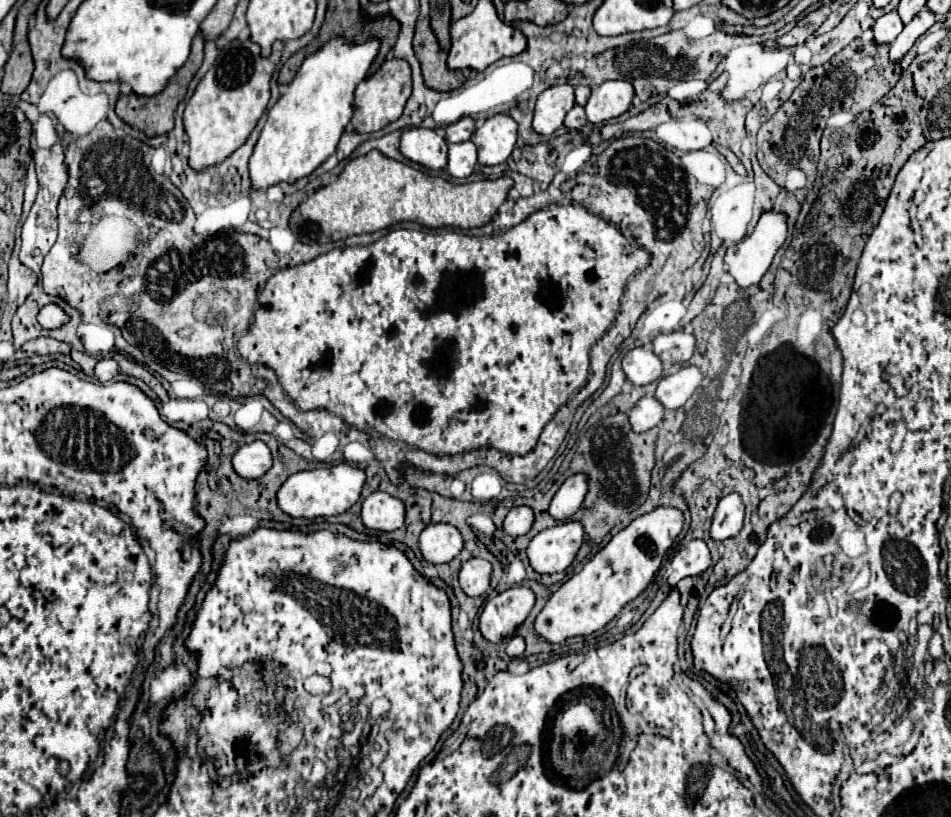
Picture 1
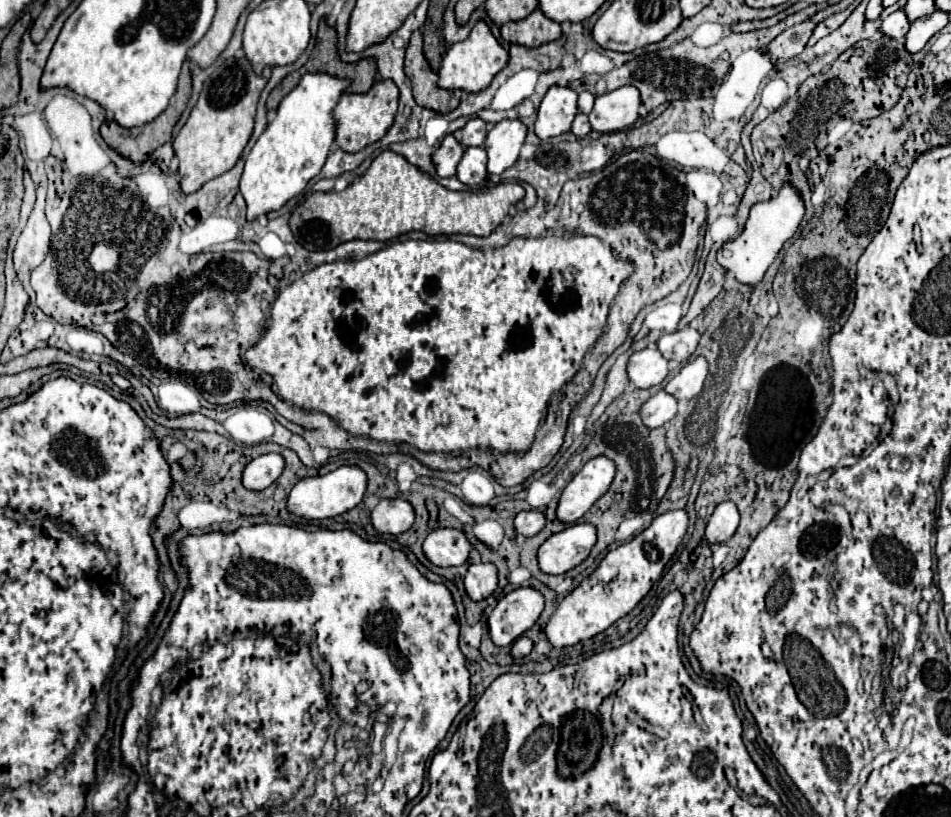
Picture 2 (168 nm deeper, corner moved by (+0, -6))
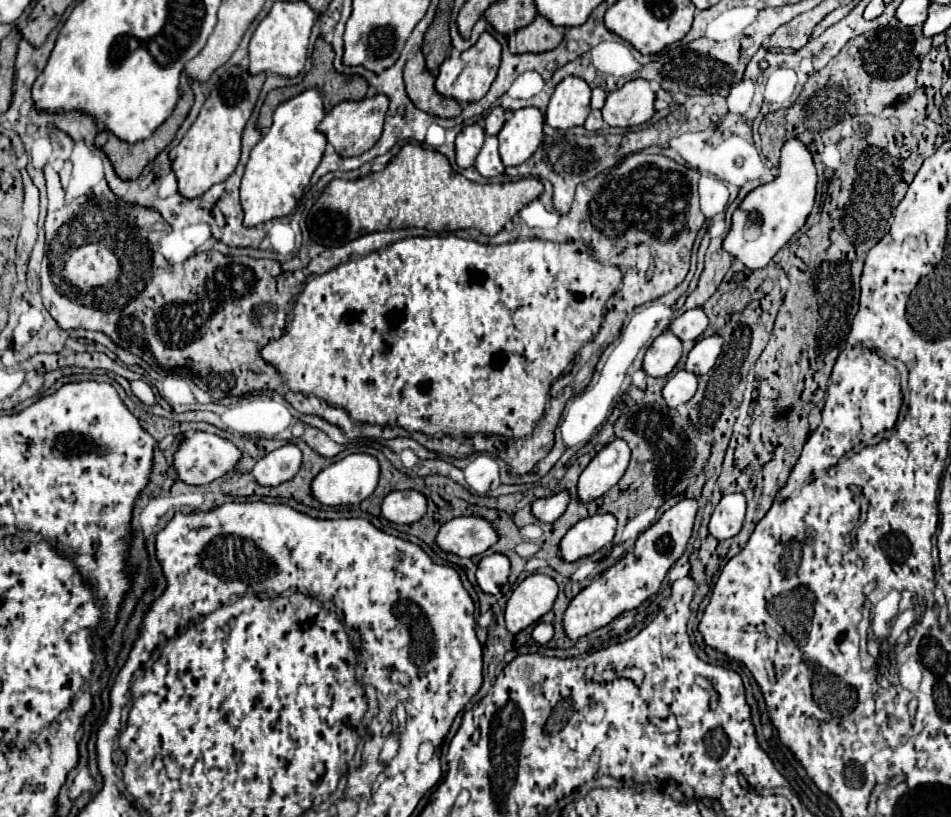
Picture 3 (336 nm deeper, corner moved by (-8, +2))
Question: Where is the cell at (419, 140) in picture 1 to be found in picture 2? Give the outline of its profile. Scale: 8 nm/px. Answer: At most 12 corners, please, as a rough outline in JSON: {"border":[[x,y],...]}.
{"border":[[446,135],[432,155],[440,177],[454,177],[464,145]]}

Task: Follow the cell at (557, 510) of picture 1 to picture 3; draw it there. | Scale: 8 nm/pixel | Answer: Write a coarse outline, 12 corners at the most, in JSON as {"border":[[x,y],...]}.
{"border":[[614,439],[578,479],[580,503],[610,491],[630,461],[626,441]]}

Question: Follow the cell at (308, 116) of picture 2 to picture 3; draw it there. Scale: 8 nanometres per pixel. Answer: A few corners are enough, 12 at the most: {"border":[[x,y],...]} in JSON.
{"border":[[324,95],[278,105],[252,149],[246,227],[296,207],[328,145]]}

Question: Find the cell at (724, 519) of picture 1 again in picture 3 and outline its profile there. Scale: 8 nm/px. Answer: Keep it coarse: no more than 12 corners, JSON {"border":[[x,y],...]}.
{"border":[[724,495],[710,517],[710,535],[730,539],[742,529],[746,499]]}

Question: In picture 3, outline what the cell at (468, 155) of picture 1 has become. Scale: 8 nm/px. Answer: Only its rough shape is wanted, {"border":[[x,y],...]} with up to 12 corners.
{"border":[[486,137],[474,167],[482,177],[504,173],[498,139]]}

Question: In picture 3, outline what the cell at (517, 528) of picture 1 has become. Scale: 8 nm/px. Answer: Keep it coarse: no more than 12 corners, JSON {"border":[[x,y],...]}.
{"border":[[560,491],[536,499],[532,515],[554,523],[568,505],[568,493]]}

